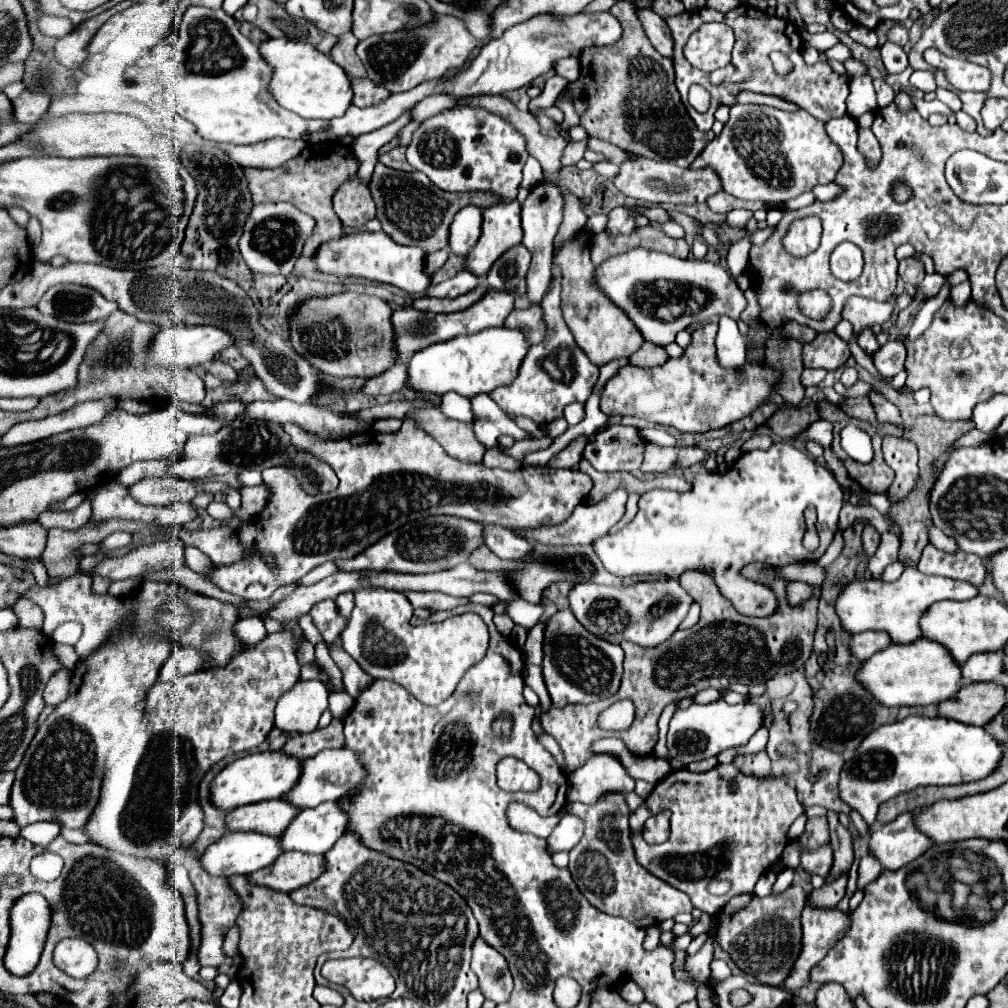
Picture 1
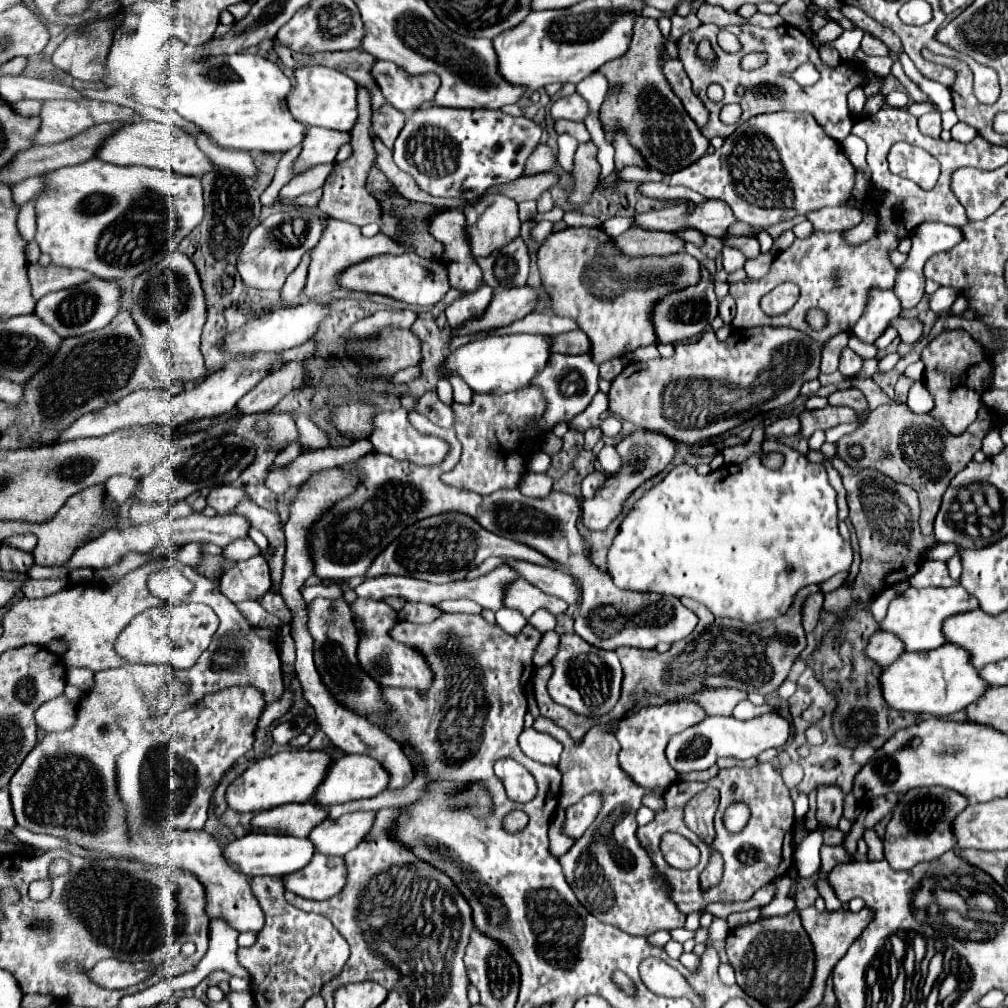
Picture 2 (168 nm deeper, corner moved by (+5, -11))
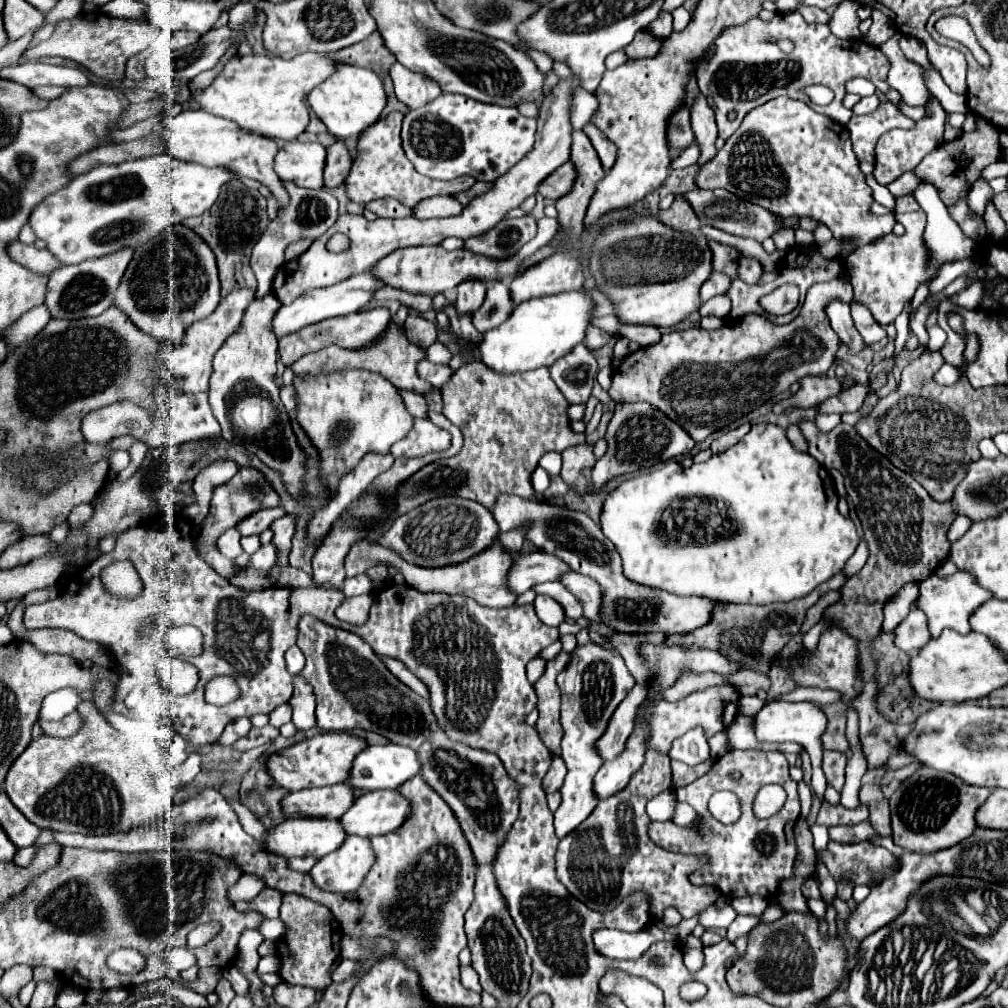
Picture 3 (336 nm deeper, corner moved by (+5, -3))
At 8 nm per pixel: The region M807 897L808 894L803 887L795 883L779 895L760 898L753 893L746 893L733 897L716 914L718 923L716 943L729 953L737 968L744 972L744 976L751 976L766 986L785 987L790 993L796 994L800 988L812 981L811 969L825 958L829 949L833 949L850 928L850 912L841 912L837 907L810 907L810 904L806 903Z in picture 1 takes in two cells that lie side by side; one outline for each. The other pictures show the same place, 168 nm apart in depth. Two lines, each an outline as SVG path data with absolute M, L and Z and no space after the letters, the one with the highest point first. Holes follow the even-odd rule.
M792 883L785 892L765 897L753 893L733 897L716 914L718 934L716 943L729 953L744 976L755 978L766 986L782 987L790 969L802 950L801 918L808 894L802 886Z
M806 903L805 909L801 918L802 925L802 950L796 961L794 961L793 968L790 969L789 977L786 977L782 987L785 987L790 993L796 994L800 988L807 986L810 979L811 969L820 963L829 949L833 949L834 945L838 944L838 940L845 936L847 930L850 928L850 912L841 912L837 907L835 908L819 908L810 907Z

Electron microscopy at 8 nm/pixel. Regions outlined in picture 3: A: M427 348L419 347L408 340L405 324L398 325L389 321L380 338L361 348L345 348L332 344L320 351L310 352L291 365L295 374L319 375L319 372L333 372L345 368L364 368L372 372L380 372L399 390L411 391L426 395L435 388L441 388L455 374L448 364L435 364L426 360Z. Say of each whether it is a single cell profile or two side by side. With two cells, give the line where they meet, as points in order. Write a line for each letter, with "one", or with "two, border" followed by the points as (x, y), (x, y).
A: two, border (425, 360), (423, 359), (416, 368), (434, 388)

